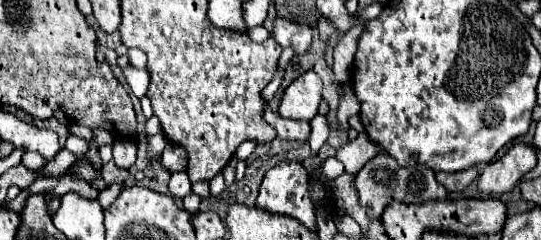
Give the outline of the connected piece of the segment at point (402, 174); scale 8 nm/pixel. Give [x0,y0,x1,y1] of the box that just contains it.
[354,152,448,220]

